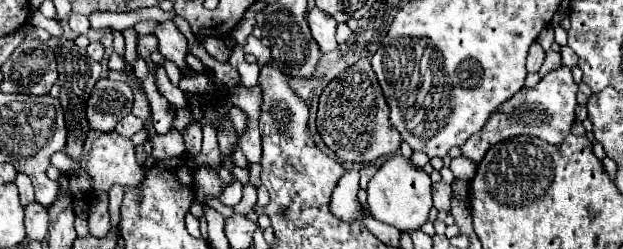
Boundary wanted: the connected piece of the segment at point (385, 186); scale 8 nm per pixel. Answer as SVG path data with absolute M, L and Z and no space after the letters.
M392 156L368 182L368 212L378 222L390 224L400 232L418 230L424 222L428 222L428 212L432 208L430 184L430 176L422 168L414 166L412 160L404 156Z

